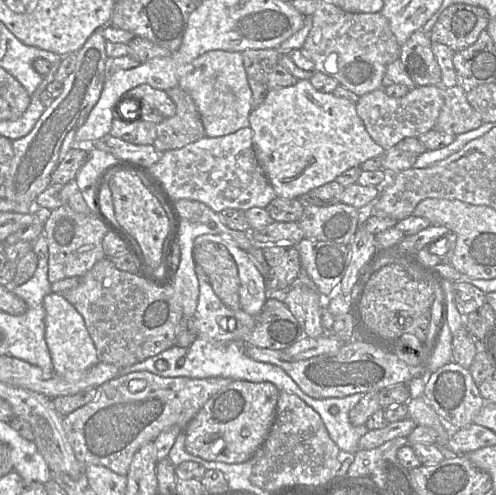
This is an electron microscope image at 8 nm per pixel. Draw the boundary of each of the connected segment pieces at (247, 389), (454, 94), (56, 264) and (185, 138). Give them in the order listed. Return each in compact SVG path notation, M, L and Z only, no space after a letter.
M232 381L208 399L183 429L186 451L207 461L228 464L249 461L269 435L279 395L271 382Z
M458 85L443 88L444 104L434 126L439 132L459 135L480 127L480 115L467 101L467 92Z
M68 204L52 210L44 224L44 235L48 244L48 280L55 283L70 277L83 277L98 261L106 257L102 242L108 230L96 214L80 214Z
M179 86L166 90L176 105L176 114L156 126L153 146L159 152L182 148L206 136L192 97Z

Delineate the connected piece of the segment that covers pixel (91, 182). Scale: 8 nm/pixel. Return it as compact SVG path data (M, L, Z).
M89 146L89 159L75 177L79 190L94 186L94 192L97 191L105 174L118 164L117 160L112 154Z

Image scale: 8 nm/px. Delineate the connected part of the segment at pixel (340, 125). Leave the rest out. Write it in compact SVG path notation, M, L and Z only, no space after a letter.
M298 80L293 86L269 90L264 102L251 111L249 122L256 158L278 198L297 199L310 190L335 181L346 170L386 152L366 131L355 103L333 93L322 93L309 80Z

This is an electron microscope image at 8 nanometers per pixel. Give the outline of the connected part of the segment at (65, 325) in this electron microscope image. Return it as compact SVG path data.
M49 293L43 299L45 309L45 340L53 363L53 372L61 377L80 377L81 373L99 362L95 345L82 315L62 294Z

